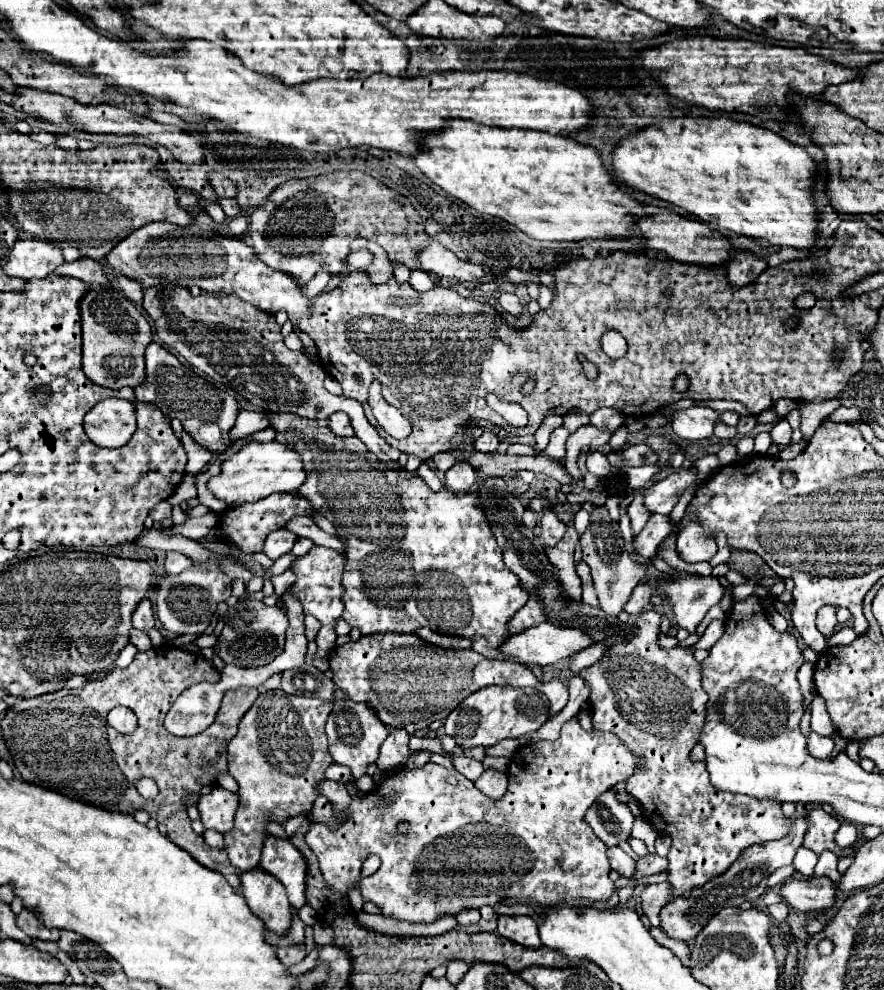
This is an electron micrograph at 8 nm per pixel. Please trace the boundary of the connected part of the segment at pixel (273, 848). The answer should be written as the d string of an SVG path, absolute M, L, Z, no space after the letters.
M268 836L262 848L260 868L282 882L292 908L298 910L306 904L306 862L290 840Z

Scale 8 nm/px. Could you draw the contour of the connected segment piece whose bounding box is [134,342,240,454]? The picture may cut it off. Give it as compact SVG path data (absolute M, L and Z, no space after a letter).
M152 342L150 348L146 348L146 382L136 386L134 392L140 402L154 404L170 420L178 418L184 430L188 430L188 434L192 436L192 440L212 454L222 454L234 444L234 440L230 438L230 430L240 414L236 398L224 390L214 390L210 382L194 374L190 368L184 368L178 358L160 344Z

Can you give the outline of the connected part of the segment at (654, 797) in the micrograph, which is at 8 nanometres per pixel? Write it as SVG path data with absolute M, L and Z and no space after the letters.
M654 610L642 612L636 618L634 638L610 646L608 652L598 662L584 668L580 676L590 684L588 704L592 712L592 726L596 730L618 734L632 752L644 758L644 768L626 782L626 792L640 802L644 818L650 820L660 834L672 838L672 848L666 856L666 872L668 884L672 886L670 900L674 900L678 896L690 896L694 888L700 888L714 876L724 874L744 848L784 838L792 822L782 814L782 804L778 800L756 800L752 796L736 796L716 790L708 778L706 764L690 760L690 752L700 738L700 728L704 728L708 706L708 694L702 688L702 664L694 660L690 648L674 646L672 650L662 650L658 646L658 634L660 614Z

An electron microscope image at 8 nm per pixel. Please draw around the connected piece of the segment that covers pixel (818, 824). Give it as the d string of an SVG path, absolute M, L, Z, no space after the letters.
M814 808L810 810L810 814L806 816L808 822L808 830L804 836L804 848L822 854L824 850L834 852L838 858L842 856L854 856L854 846L848 848L838 848L838 844L834 842L834 834L840 828L840 820L832 814L826 814L822 808Z

